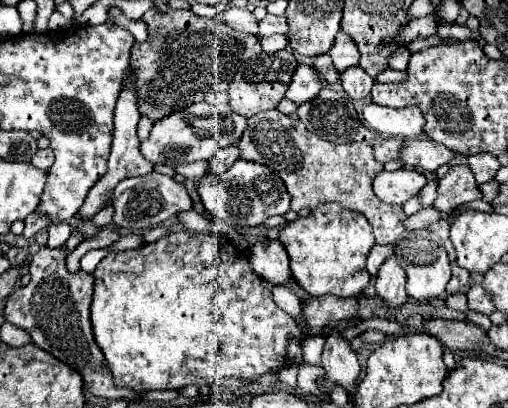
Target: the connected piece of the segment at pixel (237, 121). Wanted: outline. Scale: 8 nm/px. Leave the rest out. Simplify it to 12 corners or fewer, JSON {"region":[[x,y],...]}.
{"region":[[198,102],[140,144],[154,164],[212,160],[244,116]]}

